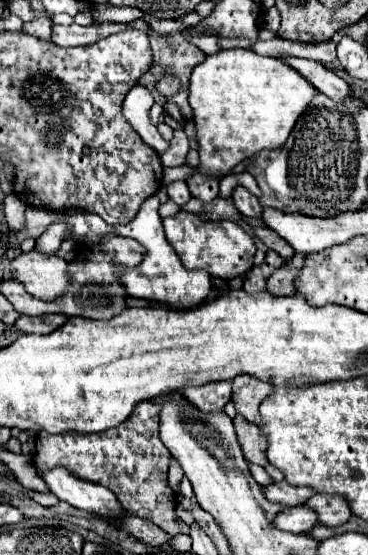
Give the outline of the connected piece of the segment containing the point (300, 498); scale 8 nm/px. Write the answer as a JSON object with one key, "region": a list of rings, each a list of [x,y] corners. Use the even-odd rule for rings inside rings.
{"region":[[[287,481],[273,483],[273,485],[265,487],[265,497],[269,501],[275,501],[275,503],[281,503],[281,505],[287,505],[287,507],[303,505],[313,495],[315,495],[315,491],[311,491],[311,487],[293,487]]]}

